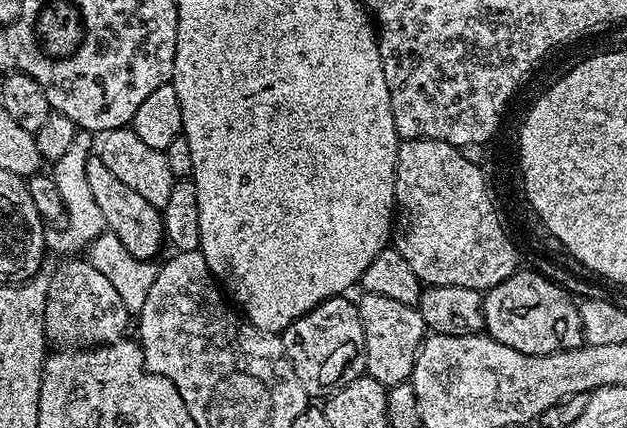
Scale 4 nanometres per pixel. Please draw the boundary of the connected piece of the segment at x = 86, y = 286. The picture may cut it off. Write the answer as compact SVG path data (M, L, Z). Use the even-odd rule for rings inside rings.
M80 256L73 257L73 262L64 262L53 274L48 284L48 299L44 309L44 329L47 337L52 337L56 344L67 344L76 348L81 344L111 344L121 337L120 334L128 326L130 312L125 308L122 296L114 288L112 279L104 275L104 271L94 268L91 260L83 262Z

